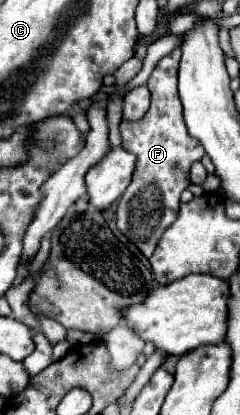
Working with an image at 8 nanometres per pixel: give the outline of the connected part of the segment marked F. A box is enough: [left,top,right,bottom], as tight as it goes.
[117,49,205,257]

